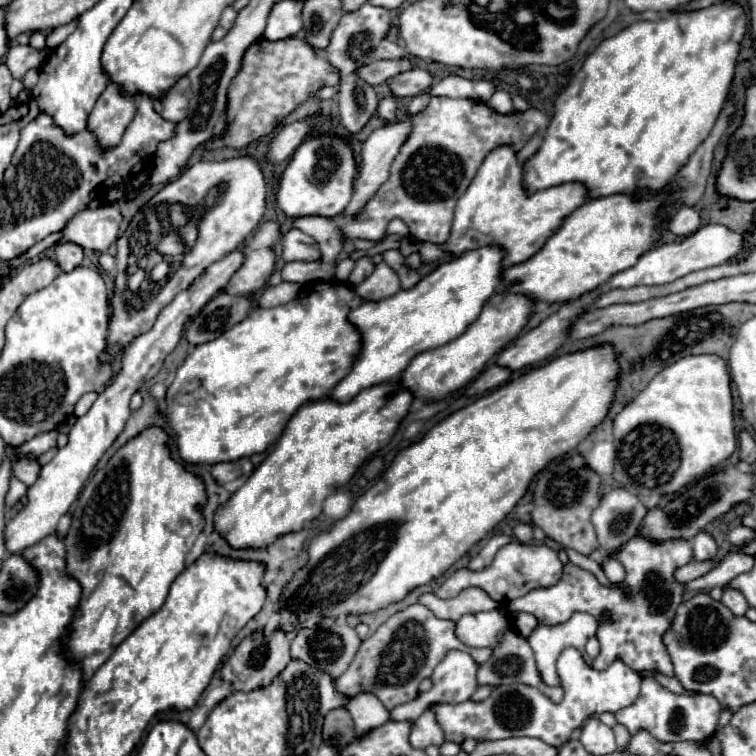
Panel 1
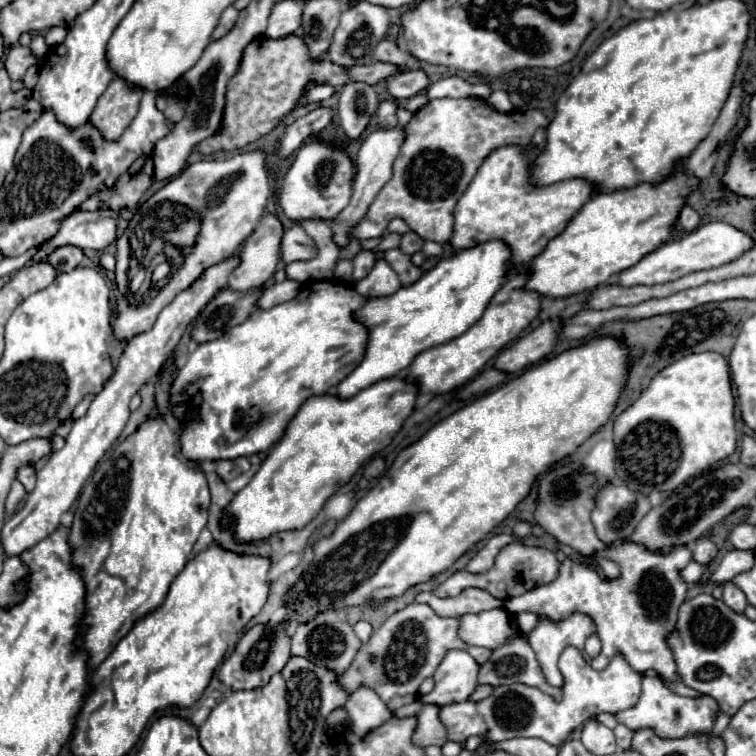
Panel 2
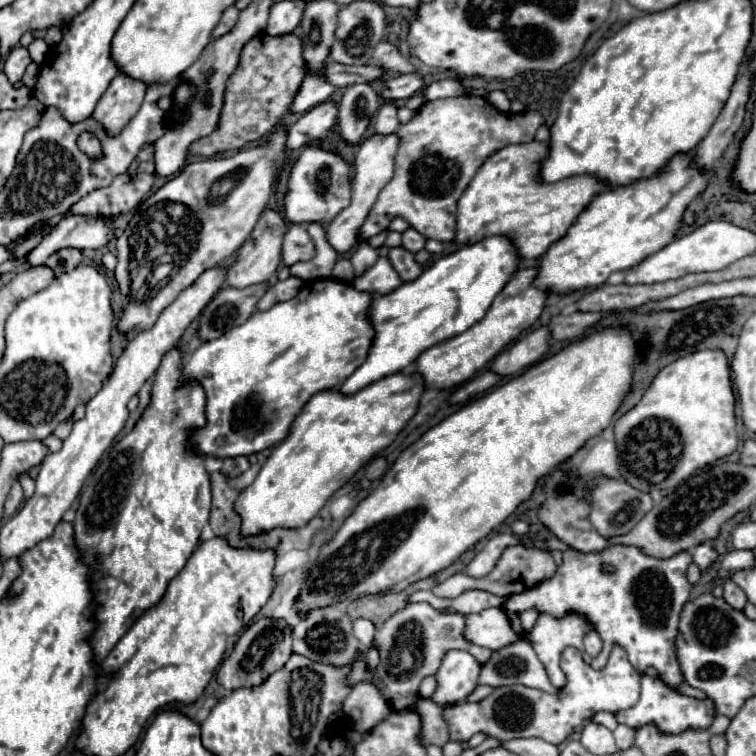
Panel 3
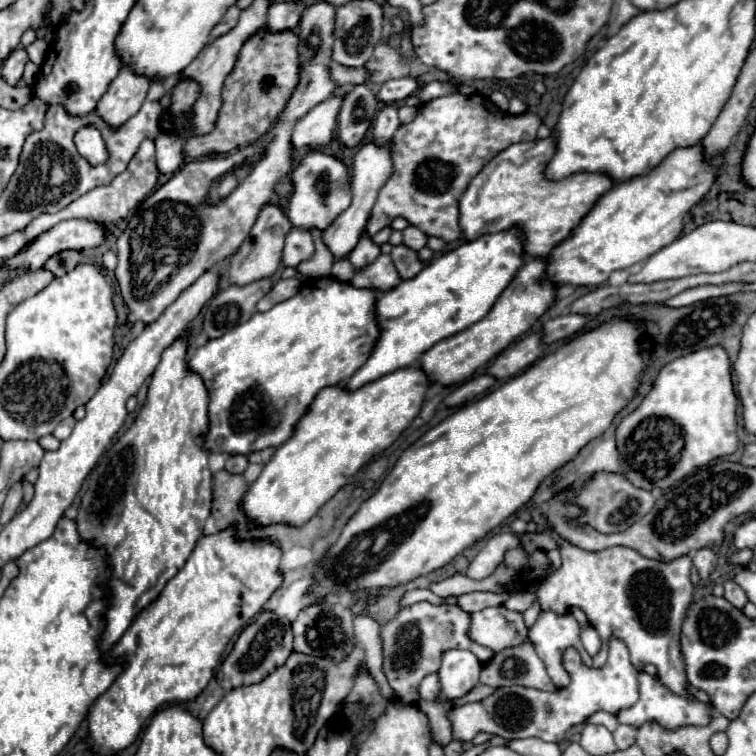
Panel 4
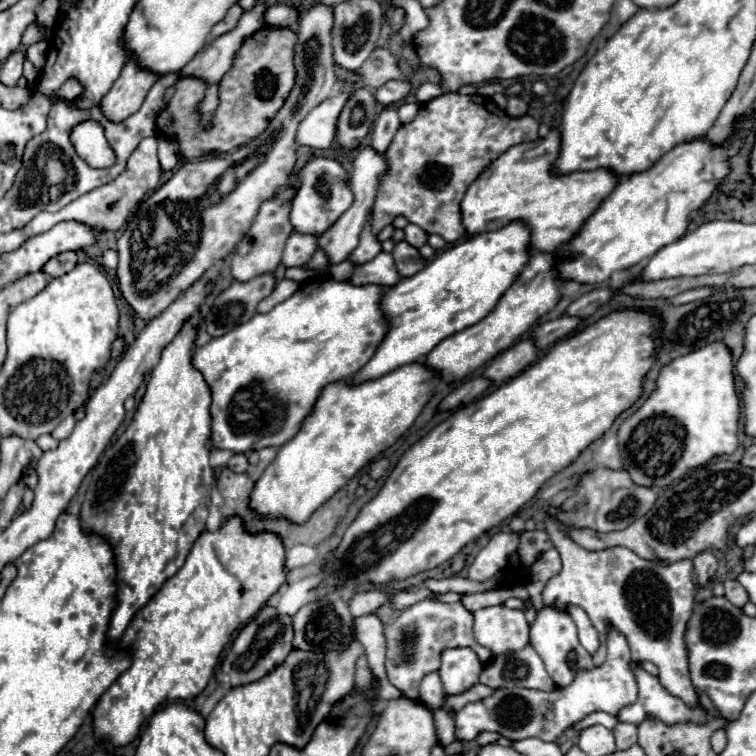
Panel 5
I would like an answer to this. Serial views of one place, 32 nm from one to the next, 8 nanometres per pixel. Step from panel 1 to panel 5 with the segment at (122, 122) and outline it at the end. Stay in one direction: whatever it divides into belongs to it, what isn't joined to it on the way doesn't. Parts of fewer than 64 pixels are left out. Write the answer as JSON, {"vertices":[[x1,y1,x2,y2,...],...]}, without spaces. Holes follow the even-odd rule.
{"vertices":[[128,60,110,88,110,92,100,100,100,110,110,122,122,122,132,116,144,102,148,88,158,80,156,74,142,70,136,60]]}

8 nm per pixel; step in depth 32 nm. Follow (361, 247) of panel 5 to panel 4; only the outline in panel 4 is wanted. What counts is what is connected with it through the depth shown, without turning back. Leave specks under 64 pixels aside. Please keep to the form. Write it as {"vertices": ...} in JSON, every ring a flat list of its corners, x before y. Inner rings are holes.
{"vertices":[[362,234,358,246,350,252,348,260,352,262,352,266,354,266,356,270,362,270,362,268,366,268,368,264,372,264,372,262,376,260,376,256,380,256,380,248,372,242,372,238,370,238,368,234]]}

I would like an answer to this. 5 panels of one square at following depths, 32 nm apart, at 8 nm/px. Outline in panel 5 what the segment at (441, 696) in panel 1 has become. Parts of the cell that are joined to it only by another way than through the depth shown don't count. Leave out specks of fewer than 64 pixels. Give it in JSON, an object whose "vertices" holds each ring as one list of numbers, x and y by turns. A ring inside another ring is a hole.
{"vertices":[[450,648,442,656,442,666,438,670,444,694,456,696,466,692,478,682,478,676,482,672,482,662,470,648]]}

